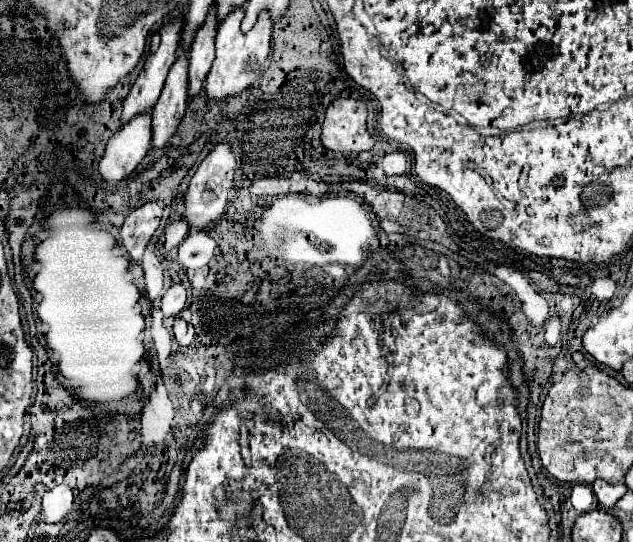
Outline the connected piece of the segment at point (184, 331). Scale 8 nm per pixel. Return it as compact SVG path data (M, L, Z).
M174 319L174 337L180 345L190 345L194 339L194 327L184 319Z

